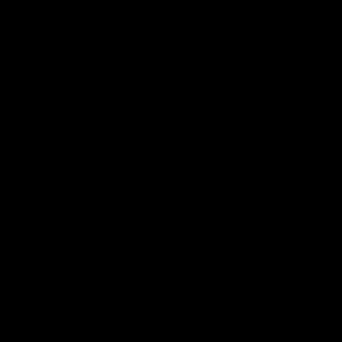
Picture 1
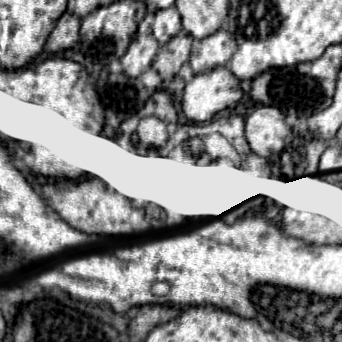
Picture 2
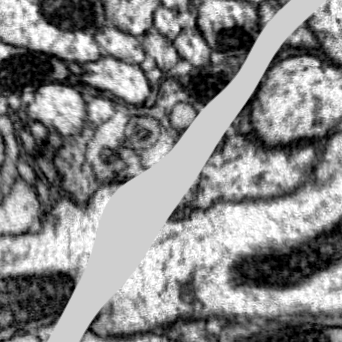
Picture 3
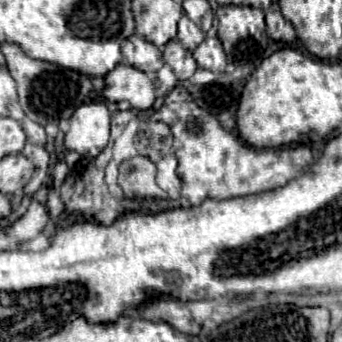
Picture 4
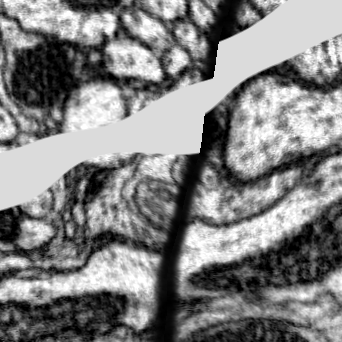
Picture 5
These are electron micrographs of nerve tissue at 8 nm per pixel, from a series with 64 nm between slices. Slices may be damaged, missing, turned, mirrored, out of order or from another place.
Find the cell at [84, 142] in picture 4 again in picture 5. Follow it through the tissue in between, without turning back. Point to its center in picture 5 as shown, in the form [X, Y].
[95, 120]

